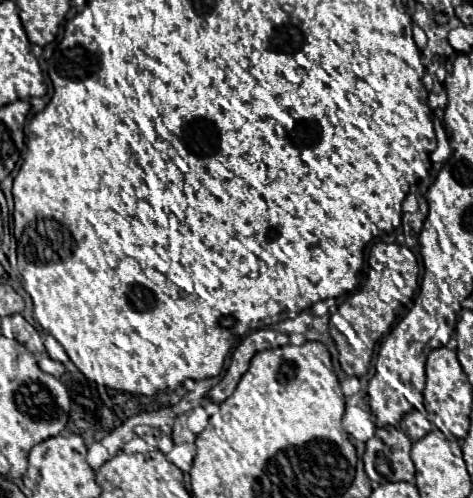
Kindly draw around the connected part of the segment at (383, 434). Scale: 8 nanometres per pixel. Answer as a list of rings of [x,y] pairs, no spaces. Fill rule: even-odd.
[[[384,426],[376,428],[374,438],[366,442],[364,468],[370,480],[386,482],[414,482],[414,464],[410,460],[412,442],[408,436],[394,428]]]

